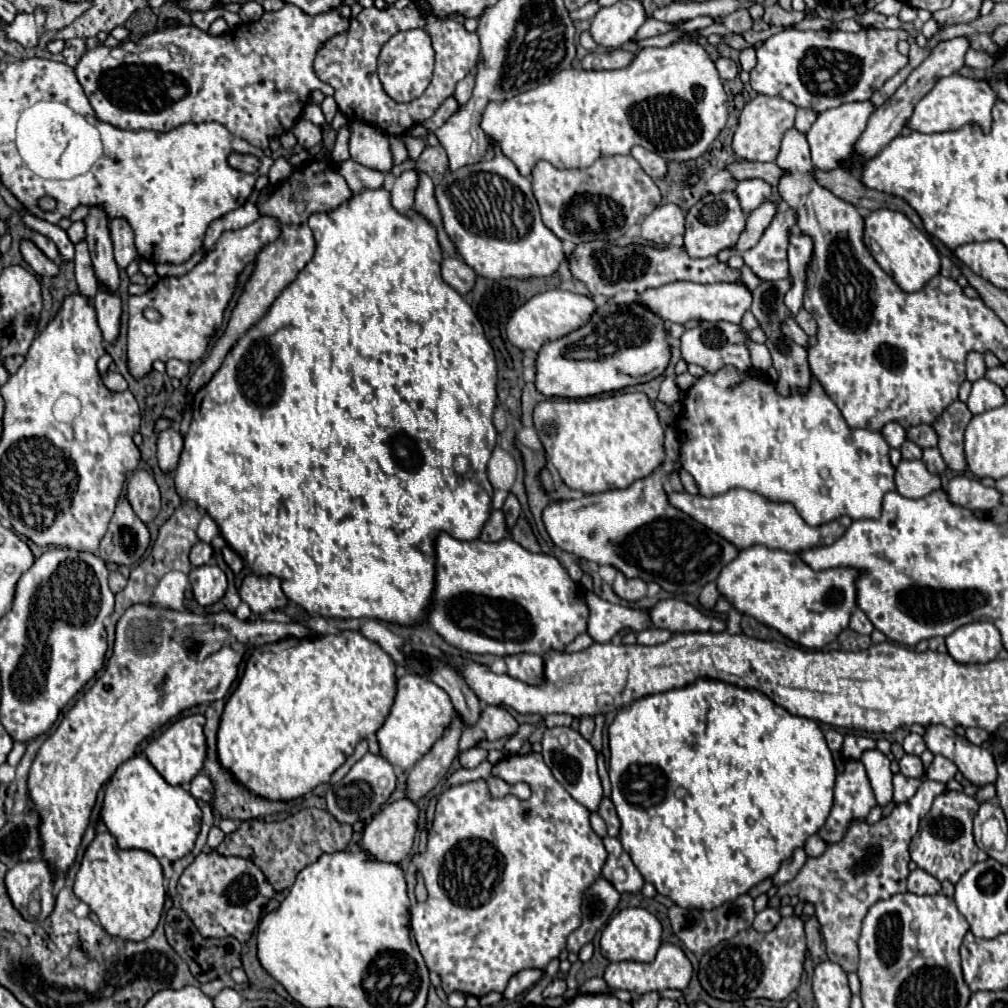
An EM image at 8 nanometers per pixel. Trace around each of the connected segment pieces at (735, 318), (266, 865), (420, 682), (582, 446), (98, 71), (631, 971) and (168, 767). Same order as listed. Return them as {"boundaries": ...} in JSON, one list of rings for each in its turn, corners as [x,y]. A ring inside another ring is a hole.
{"boundaries":[[[[671,282],[659,288],[649,288],[639,294],[637,302],[647,304],[663,320],[685,324],[689,320],[707,322],[741,322],[743,314],[751,308],[751,292],[743,282],[719,282],[719,284],[695,284],[695,282]]],[[[303,808],[295,816],[283,822],[263,822],[263,820],[247,820],[237,826],[235,832],[227,834],[219,844],[217,852],[221,856],[239,856],[251,860],[261,868],[269,884],[275,892],[287,890],[293,886],[295,876],[309,864],[313,864],[325,852],[345,850],[351,842],[351,826],[339,824],[331,814],[319,808]]],[[[405,674],[397,682],[397,696],[395,704],[385,720],[385,724],[377,730],[377,740],[381,748],[381,756],[391,764],[399,766],[401,770],[411,770],[413,764],[425,756],[435,740],[443,736],[445,728],[451,724],[455,708],[443,688],[433,684],[427,676],[421,674]]],[[[615,392],[607,397],[590,397],[585,400],[545,400],[535,406],[535,428],[543,442],[543,448],[557,468],[561,480],[575,490],[587,494],[607,492],[613,488],[627,488],[635,480],[649,476],[663,464],[663,428],[649,398],[641,392]]],[[[285,4],[281,10],[277,12],[265,12],[261,16],[261,20],[257,22],[251,22],[251,24],[241,24],[239,28],[233,28],[231,32],[225,32],[221,36],[209,36],[207,32],[199,30],[197,26],[175,26],[175,28],[167,28],[167,30],[159,30],[159,32],[153,32],[149,36],[143,36],[139,42],[131,42],[127,40],[127,48],[121,52],[121,58],[115,58],[113,50],[107,48],[107,46],[99,46],[99,48],[93,48],[89,50],[81,62],[77,64],[75,68],[75,74],[77,74],[77,80],[81,82],[91,106],[95,108],[97,112],[97,118],[115,126],[115,128],[121,128],[121,130],[155,130],[155,132],[167,132],[171,128],[177,128],[179,124],[187,124],[187,122],[219,122],[223,124],[233,136],[239,136],[243,140],[247,140],[249,144],[257,146],[257,148],[267,148],[269,146],[269,138],[271,136],[281,136],[285,130],[291,130],[295,126],[295,122],[301,118],[301,110],[305,108],[305,104],[309,102],[309,96],[311,92],[315,90],[321,90],[325,96],[333,96],[331,92],[331,86],[329,84],[323,84],[317,76],[315,76],[315,70],[313,70],[313,58],[315,58],[315,52],[333,36],[341,34],[347,30],[347,20],[343,20],[339,16],[337,10],[331,10],[327,14],[317,14],[317,16],[309,16],[305,14],[301,8],[293,6],[293,4]],[[151,48],[159,48],[159,64],[149,64],[141,58],[141,54],[145,50],[151,50]]],[[[663,944],[657,952],[657,958],[653,964],[641,964],[641,962],[611,962],[605,968],[605,982],[613,990],[627,990],[633,996],[641,996],[647,992],[661,992],[665,988],[671,990],[685,990],[689,980],[691,980],[693,968],[691,962],[687,960],[685,952],[675,946],[675,944]]],[[[201,714],[179,718],[161,736],[157,736],[155,740],[151,740],[147,744],[147,748],[145,748],[147,760],[155,766],[155,770],[169,784],[173,784],[173,786],[187,784],[187,782],[191,782],[201,772],[205,756],[207,756],[207,742],[205,742],[203,724],[205,724],[205,716],[201,716]]]]}

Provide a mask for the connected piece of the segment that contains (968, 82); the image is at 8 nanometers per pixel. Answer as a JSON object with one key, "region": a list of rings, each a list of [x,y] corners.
{"region":[[[951,74],[947,78],[939,78],[933,84],[933,88],[915,104],[915,110],[911,118],[905,122],[905,126],[923,134],[933,134],[933,132],[959,130],[961,126],[973,122],[979,124],[983,132],[987,132],[987,128],[991,128],[991,108],[995,100],[997,94],[985,80],[973,80],[961,74]]]}

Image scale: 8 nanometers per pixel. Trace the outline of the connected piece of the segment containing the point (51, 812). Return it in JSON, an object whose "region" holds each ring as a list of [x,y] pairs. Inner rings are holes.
{"region":[[[135,604],[125,610],[125,614],[117,622],[113,656],[109,658],[103,676],[93,684],[89,692],[85,692],[83,700],[63,716],[57,730],[39,748],[33,766],[29,770],[29,778],[27,778],[29,800],[31,800],[31,808],[41,818],[37,826],[43,844],[41,854],[53,874],[53,880],[65,878],[69,866],[75,862],[83,832],[89,824],[89,814],[95,804],[97,792],[115,774],[117,766],[129,760],[145,738],[149,738],[161,726],[173,720],[179,712],[193,708],[197,704],[223,700],[233,680],[237,678],[237,666],[245,650],[269,642],[279,642],[287,636],[307,638],[313,636],[313,632],[297,622],[289,622],[289,624],[265,622],[265,620],[241,622],[231,612],[197,616],[189,612],[153,608],[147,604]],[[121,666],[129,670],[127,676],[119,672]]]}

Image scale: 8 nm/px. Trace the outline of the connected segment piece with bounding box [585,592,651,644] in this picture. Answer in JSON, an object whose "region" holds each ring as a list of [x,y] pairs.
{"region":[[[593,592],[585,594],[585,602],[589,608],[587,634],[593,638],[593,642],[605,644],[623,628],[639,632],[651,626],[649,614],[643,610],[631,610],[619,604],[611,604],[607,600],[601,600]]]}

